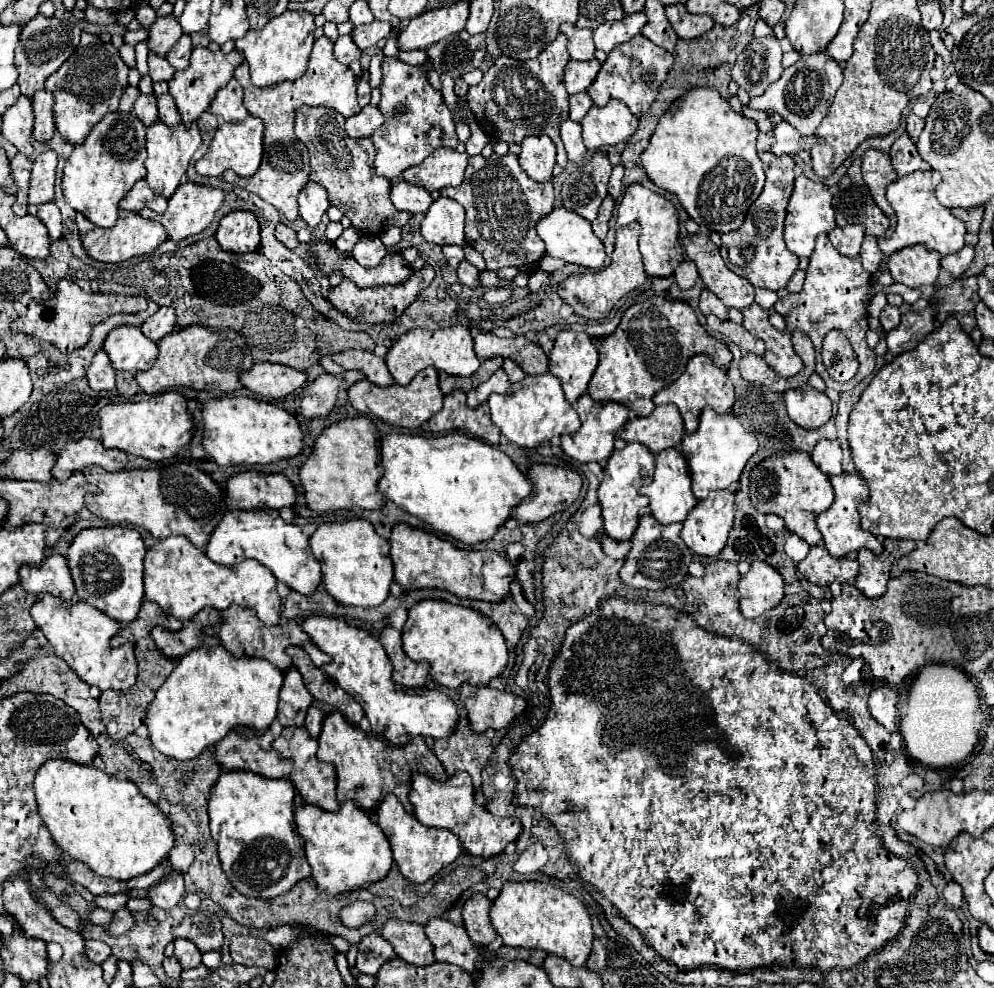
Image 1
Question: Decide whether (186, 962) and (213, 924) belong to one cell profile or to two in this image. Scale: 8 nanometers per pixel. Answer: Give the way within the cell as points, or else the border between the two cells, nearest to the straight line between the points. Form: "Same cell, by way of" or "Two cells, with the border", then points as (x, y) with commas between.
Two cells, with the border (174, 941), (177, 941), (179, 938), (186, 938), (187, 940), (194, 942), (194, 945), (197, 946), (197, 948), (202, 953)

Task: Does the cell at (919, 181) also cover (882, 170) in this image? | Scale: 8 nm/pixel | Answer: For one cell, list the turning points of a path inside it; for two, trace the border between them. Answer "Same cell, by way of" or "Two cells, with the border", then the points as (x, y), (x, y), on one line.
Two cells, with the border (889, 204), (889, 201), (886, 199), (886, 189), (887, 186), (889, 186), (889, 184), (896, 182), (898, 180), (898, 177)

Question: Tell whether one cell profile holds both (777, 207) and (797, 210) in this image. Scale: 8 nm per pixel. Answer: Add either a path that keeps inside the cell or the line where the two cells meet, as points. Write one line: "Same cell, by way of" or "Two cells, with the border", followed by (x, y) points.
Two cells, with the border (798, 173), (793, 193), (787, 206), (787, 215), (784, 221), (784, 241), (790, 253), (800, 257)

